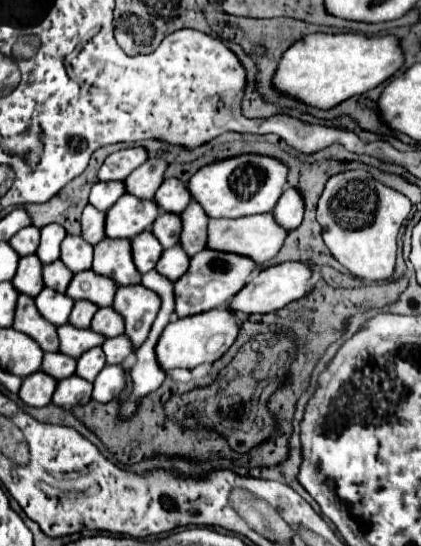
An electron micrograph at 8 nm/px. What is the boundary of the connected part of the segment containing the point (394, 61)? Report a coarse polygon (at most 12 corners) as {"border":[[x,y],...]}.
{"border":[[309,34],[273,88],[329,110],[403,64],[395,36]]}

